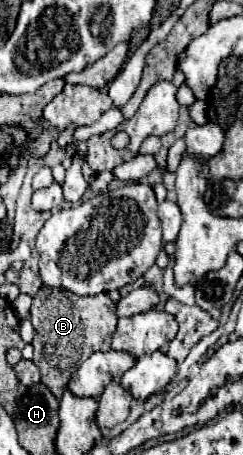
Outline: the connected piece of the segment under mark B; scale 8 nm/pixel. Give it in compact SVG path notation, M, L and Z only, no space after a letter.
M41 288L33 296L31 322L35 328L33 364L41 372L41 382L61 398L71 374L81 366L81 362L97 350L109 350L117 316L115 304L107 294L75 296L63 288Z

